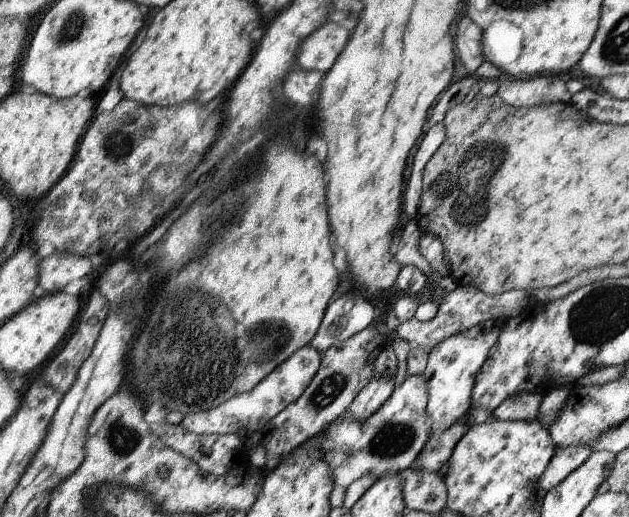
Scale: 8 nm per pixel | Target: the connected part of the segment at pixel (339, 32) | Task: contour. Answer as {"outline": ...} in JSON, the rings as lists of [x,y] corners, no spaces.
{"outline":[[[332,21],[326,23],[326,27],[320,27],[310,39],[306,39],[306,43],[302,43],[298,65],[306,71],[328,71],[348,43],[348,37],[350,33],[344,27]]]}

